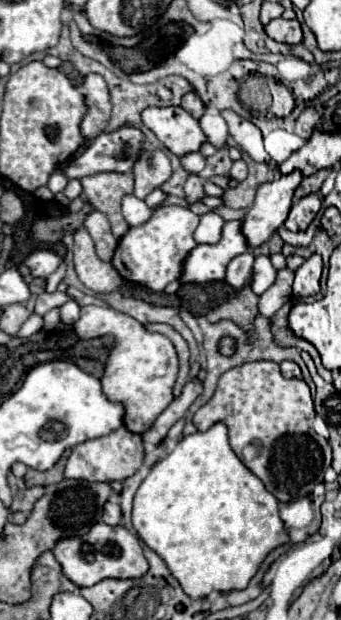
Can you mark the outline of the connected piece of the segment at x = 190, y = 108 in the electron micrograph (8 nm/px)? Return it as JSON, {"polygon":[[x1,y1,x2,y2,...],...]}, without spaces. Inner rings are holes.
{"polygon":[[191,91,191,93,187,93,187,95,183,95,181,107,183,107,187,113,191,113,195,119,199,119,199,117,203,115,203,111,205,111,203,101,201,101,193,91]]}

